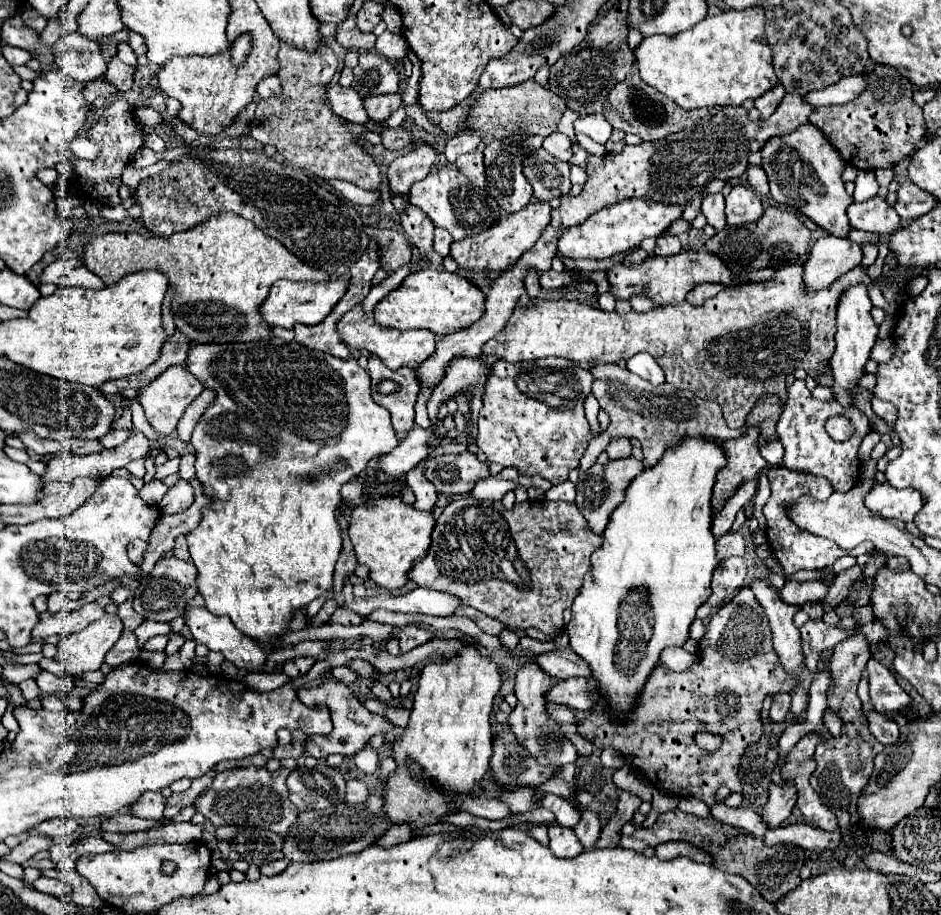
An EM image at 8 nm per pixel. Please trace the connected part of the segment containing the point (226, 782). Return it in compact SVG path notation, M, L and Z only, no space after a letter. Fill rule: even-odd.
M265 766L255 768L233 768L219 772L213 780L213 784L195 800L197 812L201 812L211 824L215 826L255 826L273 830L277 834L285 834L287 828L291 828L297 822L297 808L287 798L285 778L291 774L289 768L281 768L277 772L269 772Z

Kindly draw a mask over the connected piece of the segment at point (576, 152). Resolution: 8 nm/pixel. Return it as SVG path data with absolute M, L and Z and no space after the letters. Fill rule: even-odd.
M573 144L573 156L571 156L569 164L577 164L577 166L585 168L587 166L587 160L589 160L589 154L579 144Z

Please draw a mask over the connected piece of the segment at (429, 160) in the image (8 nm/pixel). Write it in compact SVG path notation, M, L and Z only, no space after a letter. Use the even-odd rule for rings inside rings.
M419 142L405 156L395 158L387 172L391 192L405 196L413 186L413 182L423 180L429 174L437 158L439 158L437 148L427 142Z

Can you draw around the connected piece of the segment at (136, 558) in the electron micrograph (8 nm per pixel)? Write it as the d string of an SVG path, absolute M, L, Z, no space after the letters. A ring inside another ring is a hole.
M133 540L133 542L129 544L129 548L127 548L129 560L133 560L135 564L139 564L139 562L141 562L141 556L143 556L143 552L145 552L145 548L147 548L147 542L143 542L143 540Z

